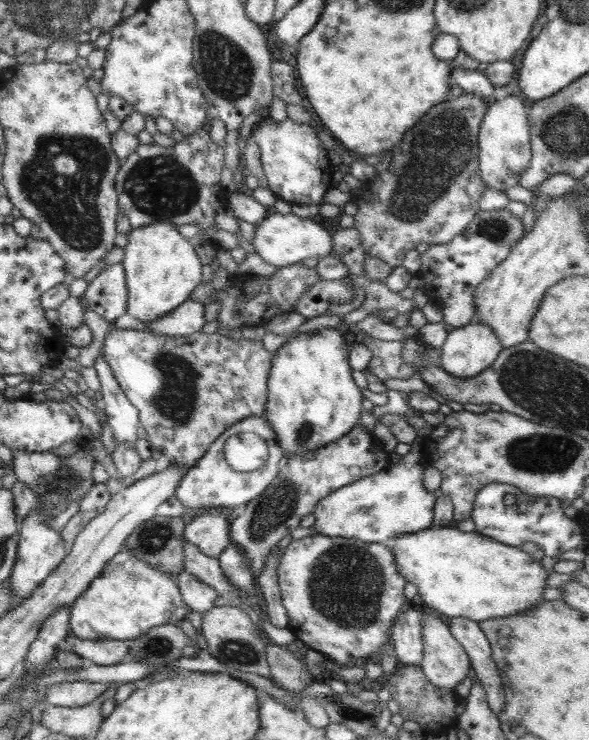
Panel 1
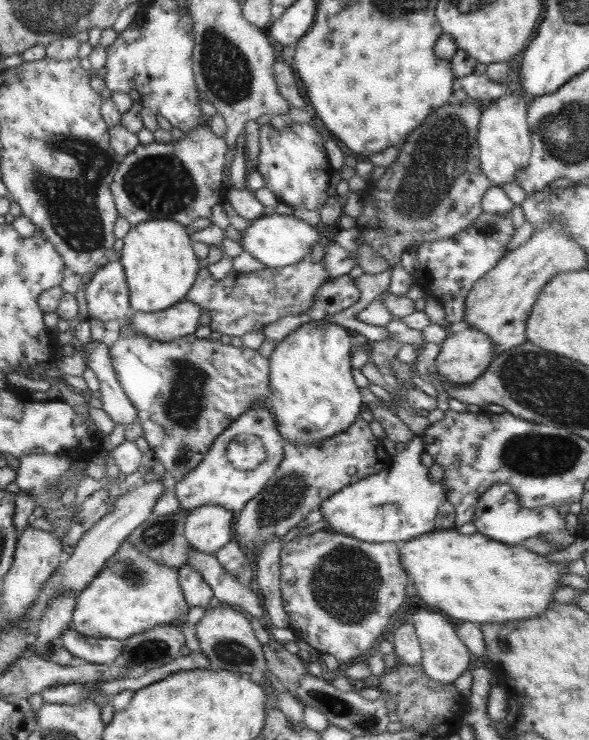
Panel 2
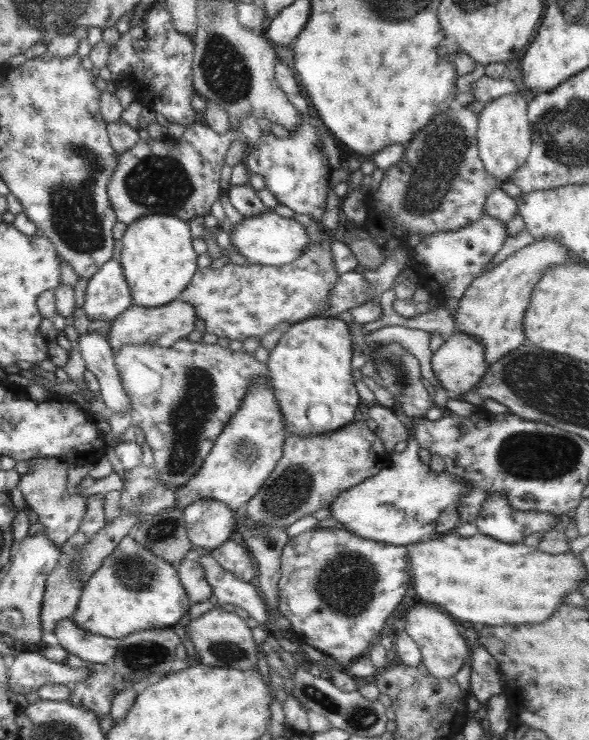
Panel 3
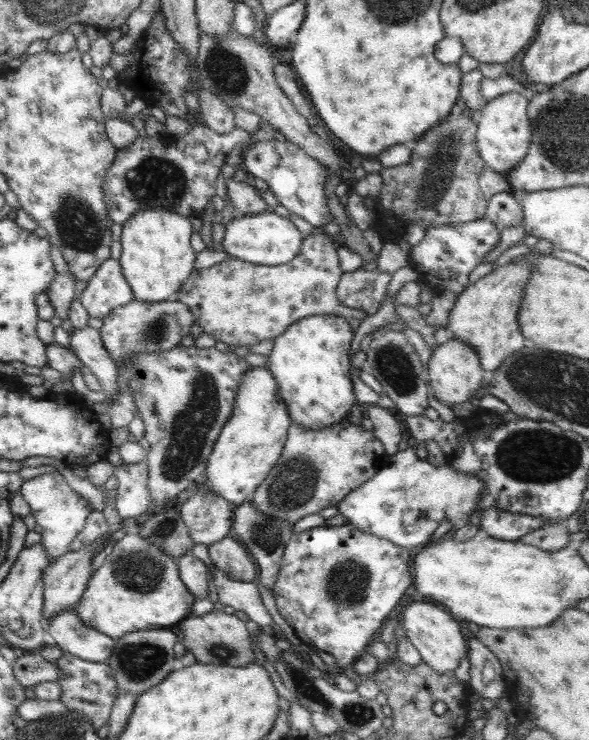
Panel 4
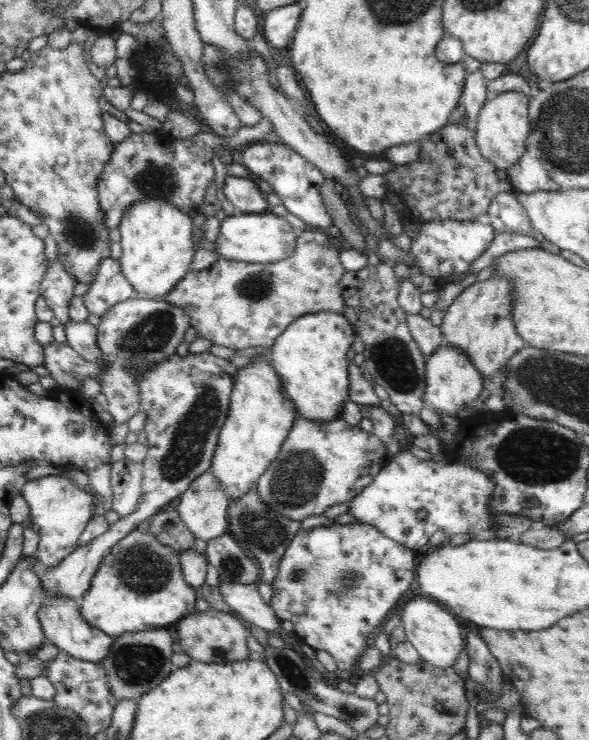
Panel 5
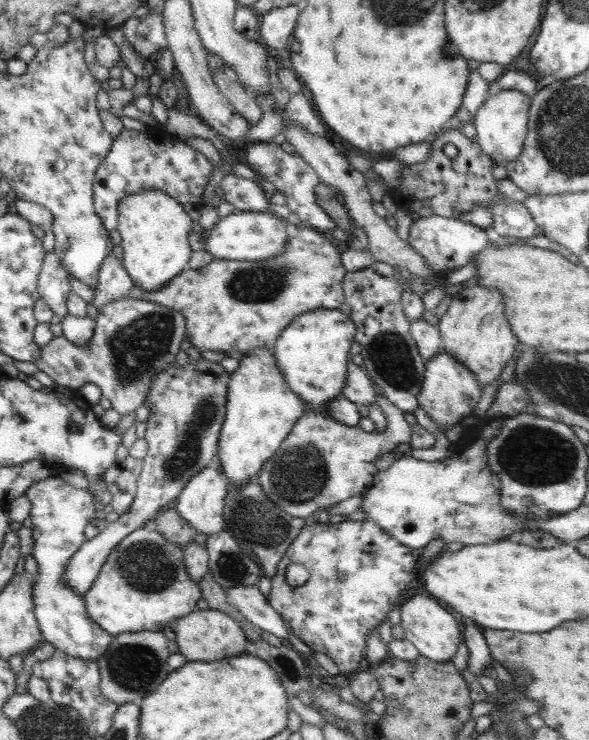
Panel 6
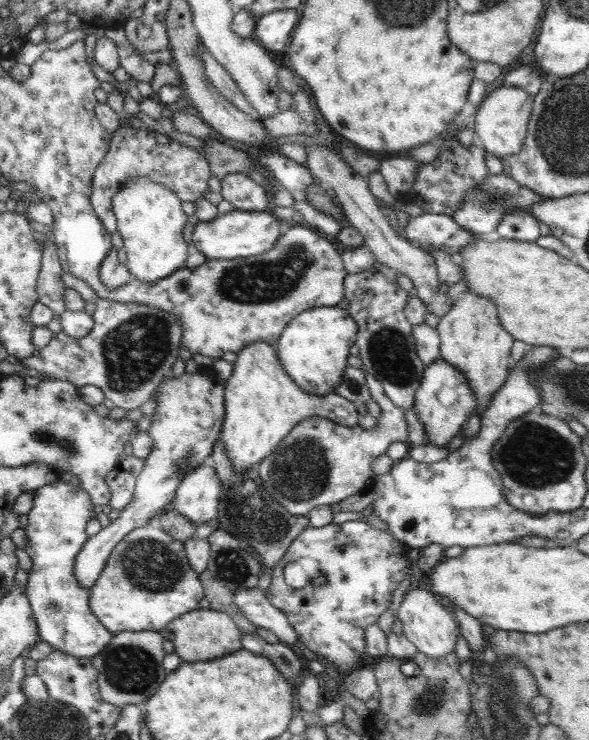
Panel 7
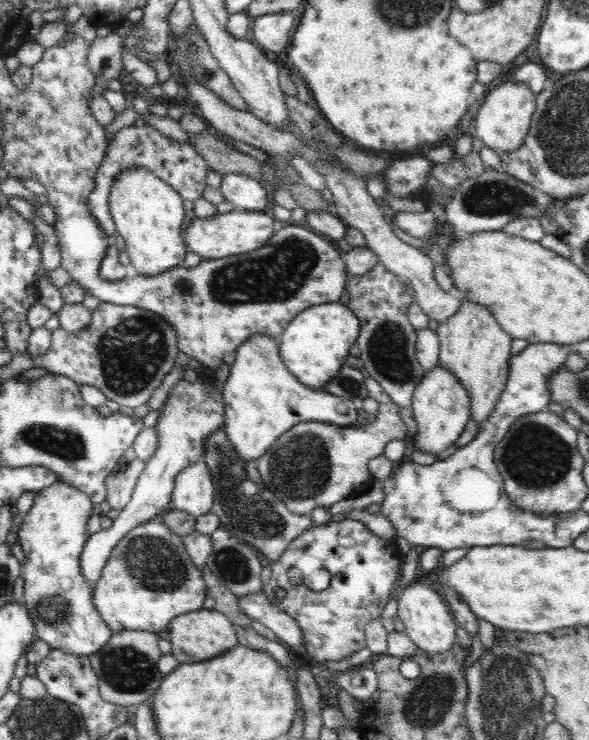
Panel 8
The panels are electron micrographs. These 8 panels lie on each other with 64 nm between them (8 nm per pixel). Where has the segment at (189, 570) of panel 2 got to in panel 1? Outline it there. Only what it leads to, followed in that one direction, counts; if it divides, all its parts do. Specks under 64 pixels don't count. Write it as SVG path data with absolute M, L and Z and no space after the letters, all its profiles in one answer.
M182 571L176 578L176 584L181 592L182 600L190 610L204 614L214 607L214 600L218 596L217 592L189 572Z

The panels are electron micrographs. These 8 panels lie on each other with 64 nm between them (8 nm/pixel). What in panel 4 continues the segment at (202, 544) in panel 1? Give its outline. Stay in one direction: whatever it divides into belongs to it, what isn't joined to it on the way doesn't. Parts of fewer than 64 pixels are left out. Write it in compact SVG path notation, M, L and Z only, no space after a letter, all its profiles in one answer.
M198 487L194 494L191 494L182 505L176 505L182 516L182 522L189 528L190 536L196 544L213 545L224 537L232 535L233 506L226 502L225 498L217 496L206 487Z

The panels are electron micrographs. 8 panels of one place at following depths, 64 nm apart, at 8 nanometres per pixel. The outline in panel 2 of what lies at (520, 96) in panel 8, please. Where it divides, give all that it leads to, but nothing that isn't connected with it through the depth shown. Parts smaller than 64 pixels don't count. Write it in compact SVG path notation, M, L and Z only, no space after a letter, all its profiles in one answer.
M520 95L500 96L484 105L481 112L479 131L479 159L484 175L493 185L501 187L516 180L520 169L528 166L531 155L531 130L527 123L527 105Z

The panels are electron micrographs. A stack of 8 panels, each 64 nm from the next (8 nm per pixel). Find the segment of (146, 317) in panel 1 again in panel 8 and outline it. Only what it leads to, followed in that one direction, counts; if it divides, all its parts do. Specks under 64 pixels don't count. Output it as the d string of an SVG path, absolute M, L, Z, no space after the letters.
M130 170L130 172L120 174L120 176L118 176L118 178L112 182L110 194L107 196L108 211L114 219L114 224L119 232L119 235L125 240L125 251L126 254L128 254L131 262L130 269L132 273L142 274L142 276L154 276L160 273L165 273L171 268L182 266L184 257L188 252L187 246L180 235L180 232L182 232L182 229L185 227L184 224L182 226L182 220L184 220L185 212L182 201L182 197L172 188L172 186L170 186L168 183L162 182L160 178L156 178L154 174L150 174L146 172L146 170Z

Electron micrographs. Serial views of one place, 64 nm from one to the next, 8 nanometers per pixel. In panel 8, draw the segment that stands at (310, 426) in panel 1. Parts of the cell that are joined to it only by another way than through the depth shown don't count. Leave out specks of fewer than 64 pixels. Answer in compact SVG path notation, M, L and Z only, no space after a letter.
M338 301L304 309L286 325L278 343L286 370L290 371L300 384L314 390L324 390L324 386L332 382L332 378L338 376L342 366L347 364L348 350L356 342L360 327L353 310Z

